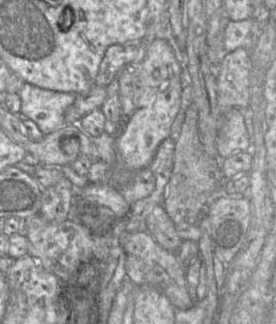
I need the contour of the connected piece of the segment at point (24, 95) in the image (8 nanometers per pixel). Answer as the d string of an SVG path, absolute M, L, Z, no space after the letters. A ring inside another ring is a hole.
M26 82L18 93L21 98L19 115L34 121L44 135L66 124L65 113L76 98L74 93L43 89Z

